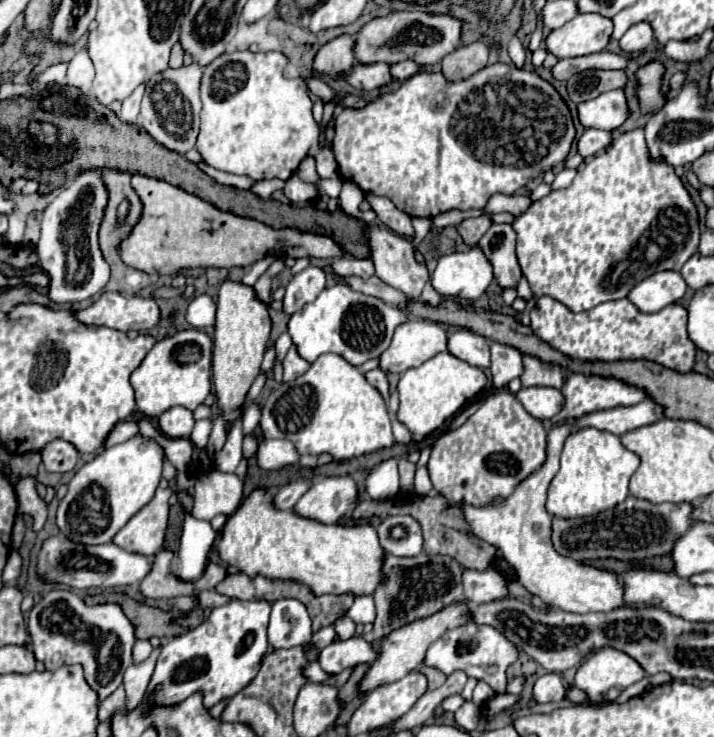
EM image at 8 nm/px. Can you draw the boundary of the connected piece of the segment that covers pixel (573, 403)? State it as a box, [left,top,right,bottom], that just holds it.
[552,373,648,423]

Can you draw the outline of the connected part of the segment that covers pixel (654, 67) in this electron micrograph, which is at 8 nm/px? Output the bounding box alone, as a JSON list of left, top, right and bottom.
[636,63,664,111]

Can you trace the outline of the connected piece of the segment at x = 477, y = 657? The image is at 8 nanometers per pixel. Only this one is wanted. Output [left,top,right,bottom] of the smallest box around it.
[424,621,516,693]

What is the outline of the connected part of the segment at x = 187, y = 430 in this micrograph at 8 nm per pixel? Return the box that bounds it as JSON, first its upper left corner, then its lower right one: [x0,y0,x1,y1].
[158,407,194,439]

